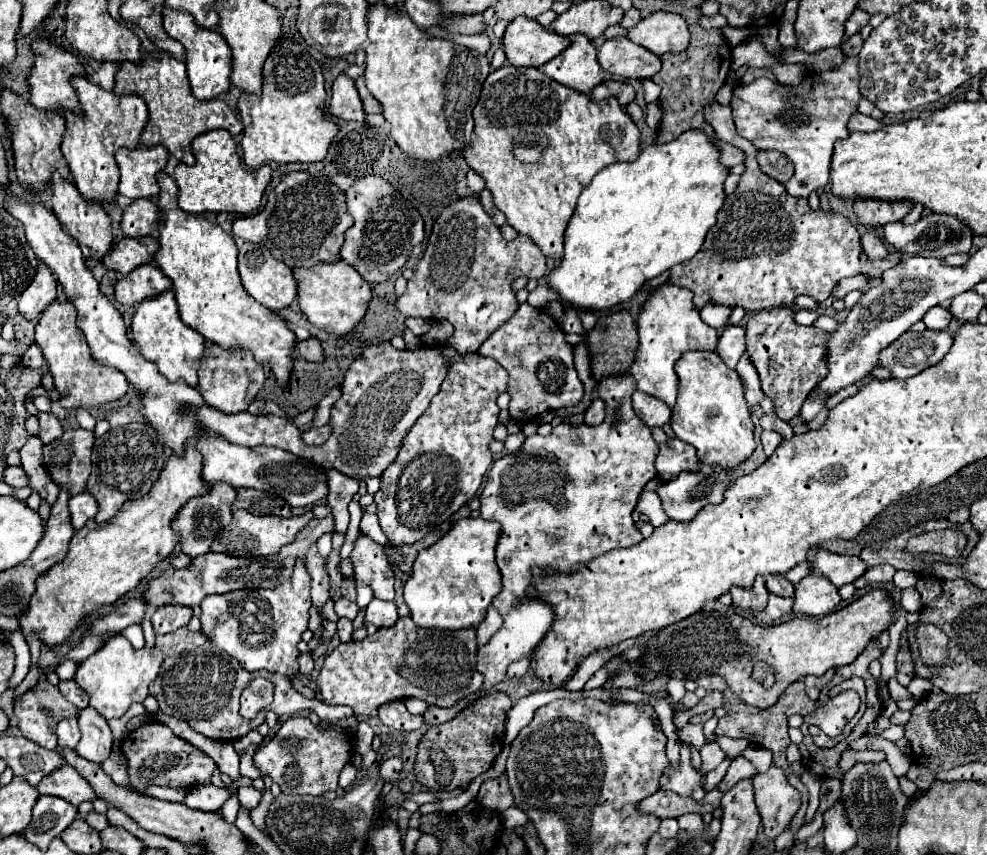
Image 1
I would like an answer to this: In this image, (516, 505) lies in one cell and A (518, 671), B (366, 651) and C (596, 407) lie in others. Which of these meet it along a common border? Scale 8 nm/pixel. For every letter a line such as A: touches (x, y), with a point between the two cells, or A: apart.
A: touches (515, 661)
B: touches (471, 694)
C: touches (604, 415)

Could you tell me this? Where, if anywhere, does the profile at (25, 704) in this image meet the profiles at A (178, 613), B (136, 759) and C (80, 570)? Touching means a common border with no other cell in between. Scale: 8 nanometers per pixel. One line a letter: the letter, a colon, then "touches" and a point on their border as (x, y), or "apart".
A: apart
B: apart
C: apart

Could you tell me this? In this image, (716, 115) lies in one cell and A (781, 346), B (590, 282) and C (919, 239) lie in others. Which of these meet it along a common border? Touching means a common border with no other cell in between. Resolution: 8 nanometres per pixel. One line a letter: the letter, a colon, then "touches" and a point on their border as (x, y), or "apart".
A: touches (771, 308)
B: touches (705, 236)
C: touches (896, 249)

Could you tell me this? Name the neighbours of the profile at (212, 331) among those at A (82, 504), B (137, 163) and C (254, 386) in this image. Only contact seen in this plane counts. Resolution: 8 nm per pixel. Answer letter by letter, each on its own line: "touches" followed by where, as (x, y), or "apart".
A: apart
B: touches (158, 184)
C: touches (239, 349)

